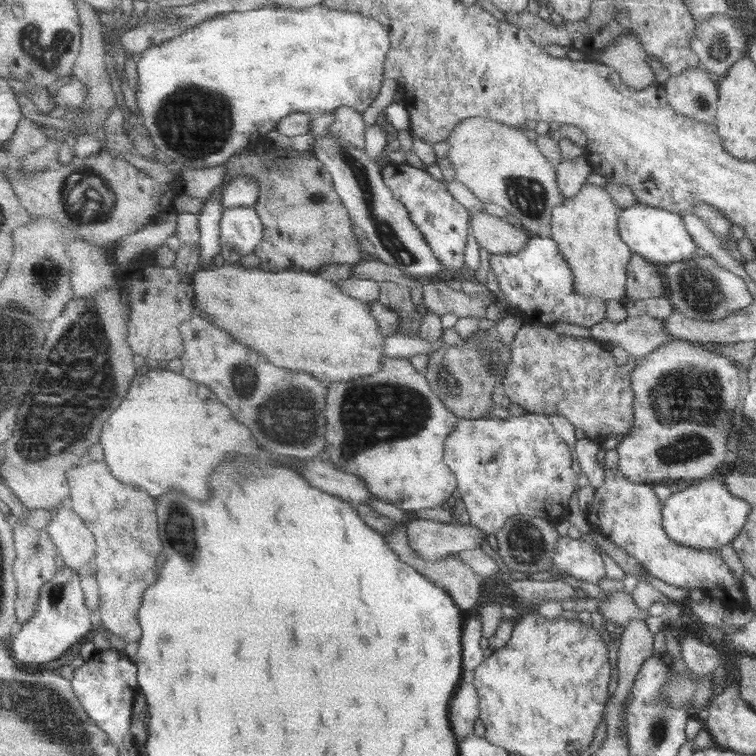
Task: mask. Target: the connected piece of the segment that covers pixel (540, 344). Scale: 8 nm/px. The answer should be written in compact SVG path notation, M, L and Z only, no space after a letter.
M524 321L519 329L515 329L514 341L510 344L513 362L509 364L505 378L500 381L504 394L528 413L551 416L564 416L575 429L581 429L586 437L601 445L611 438L617 442L632 431L632 402L635 399L632 391L633 368L636 368L636 357L628 355L621 366L615 364L613 354L599 339L593 337L575 337L559 334L553 326L538 321Z

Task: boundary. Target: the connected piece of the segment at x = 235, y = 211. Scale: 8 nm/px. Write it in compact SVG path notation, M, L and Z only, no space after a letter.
M254 207L226 208L221 220L221 252L226 264L239 264L245 255L249 255L260 246L264 239L265 226Z

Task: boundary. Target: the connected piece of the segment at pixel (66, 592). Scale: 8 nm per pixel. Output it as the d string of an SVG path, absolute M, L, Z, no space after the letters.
M63 565L62 569L41 590L37 602L37 615L28 623L18 627L12 640L13 657L29 666L43 664L61 658L69 646L77 644L81 638L88 639L93 633L93 612L87 605L87 599L82 587L82 574L73 567Z

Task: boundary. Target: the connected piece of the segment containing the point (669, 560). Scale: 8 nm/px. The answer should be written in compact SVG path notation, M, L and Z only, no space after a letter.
M607 468L606 482L601 489L597 489L594 499L588 505L588 518L593 528L600 531L606 538L613 542L623 553L637 561L645 571L651 576L677 588L688 588L701 590L704 595L719 599L723 606L735 610L746 608L745 591L742 581L737 580L729 571L729 566L721 560L721 556L716 550L694 550L672 541L667 536L664 528L661 528L662 509L657 502L655 492L651 492L645 483L633 484L617 469Z

